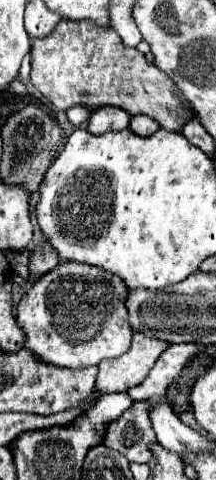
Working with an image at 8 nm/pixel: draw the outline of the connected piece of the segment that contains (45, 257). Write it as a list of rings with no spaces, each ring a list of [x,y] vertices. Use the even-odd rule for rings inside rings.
[[[44,241],[42,247],[38,247],[34,253],[30,253],[30,263],[28,263],[28,267],[30,267],[30,273],[32,273],[34,277],[40,277],[42,273],[52,271],[58,263],[60,263],[60,261],[58,261],[58,255],[50,249],[50,243]]]

